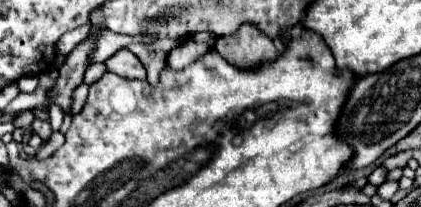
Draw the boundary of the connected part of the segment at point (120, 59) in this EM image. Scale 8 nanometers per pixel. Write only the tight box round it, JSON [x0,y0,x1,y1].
[106,49,146,79]

